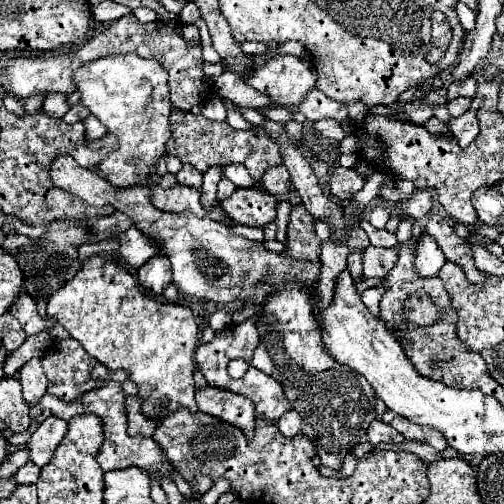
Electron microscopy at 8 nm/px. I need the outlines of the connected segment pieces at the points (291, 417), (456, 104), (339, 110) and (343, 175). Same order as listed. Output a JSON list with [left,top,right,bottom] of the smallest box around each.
[[276,410,300,436],[448,98,470,118],[292,86,348,122],[328,166,366,200]]

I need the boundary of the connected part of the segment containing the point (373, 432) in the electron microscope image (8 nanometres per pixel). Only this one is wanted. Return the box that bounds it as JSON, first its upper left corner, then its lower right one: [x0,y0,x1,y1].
[368,420,406,444]

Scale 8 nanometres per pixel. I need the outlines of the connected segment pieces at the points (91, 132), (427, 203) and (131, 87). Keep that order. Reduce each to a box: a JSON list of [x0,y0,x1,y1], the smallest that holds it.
[[84,114,106,140],[402,190,432,220],[72,54,170,188]]

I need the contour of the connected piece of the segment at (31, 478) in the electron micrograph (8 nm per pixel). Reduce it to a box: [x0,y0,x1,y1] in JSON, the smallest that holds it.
[14,462,40,484]

